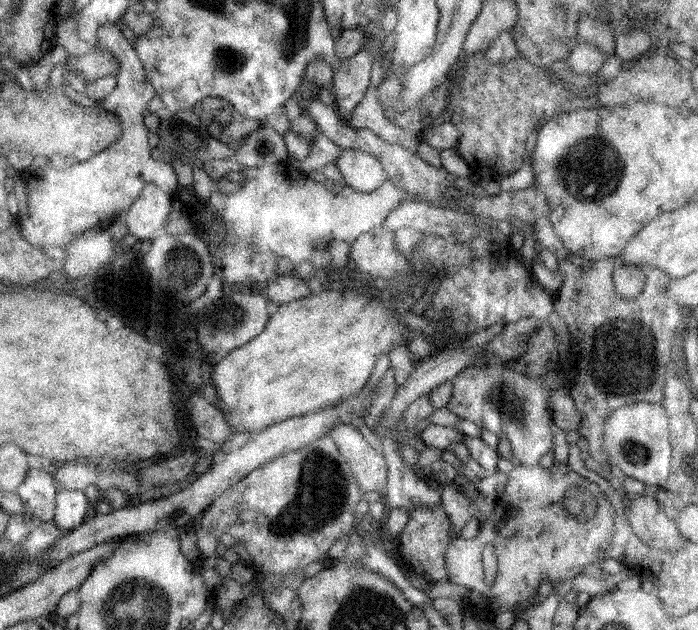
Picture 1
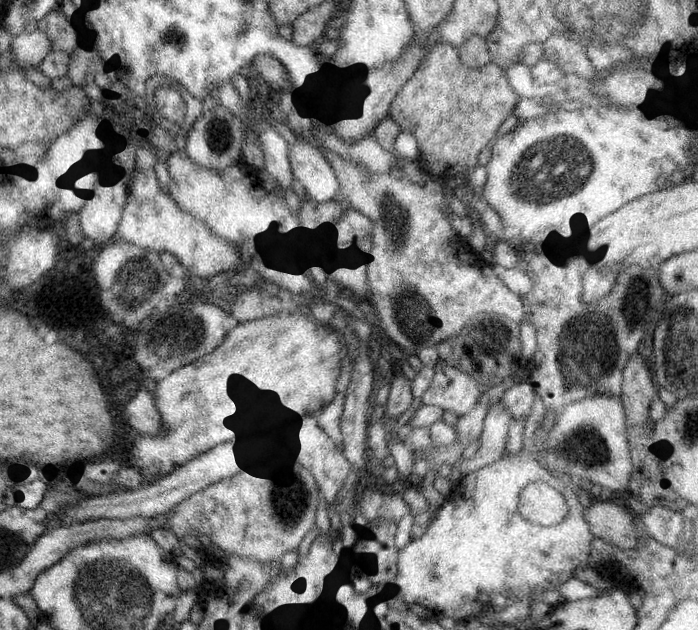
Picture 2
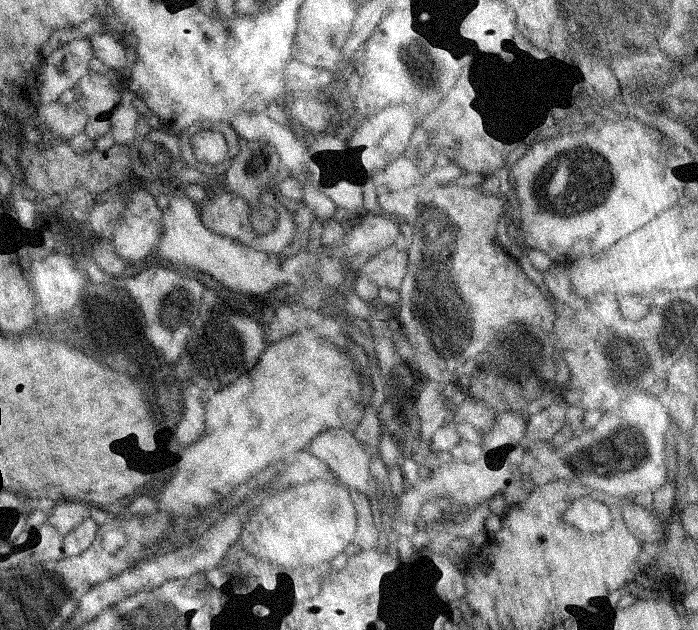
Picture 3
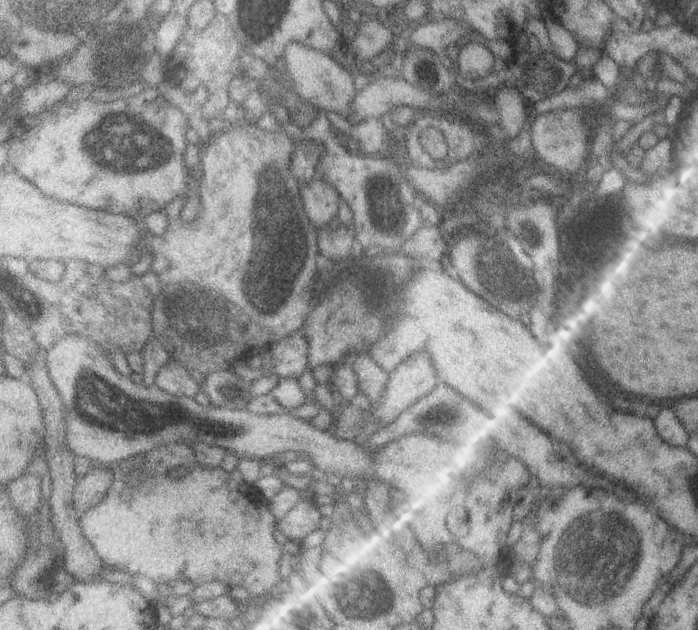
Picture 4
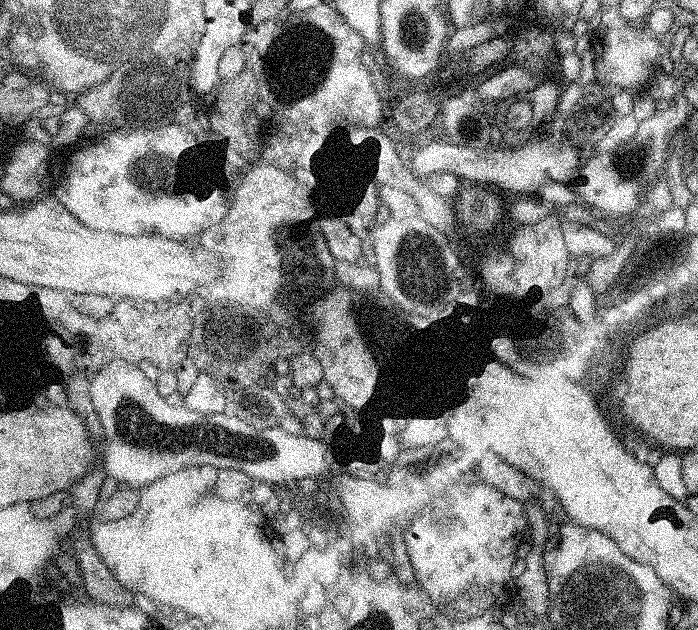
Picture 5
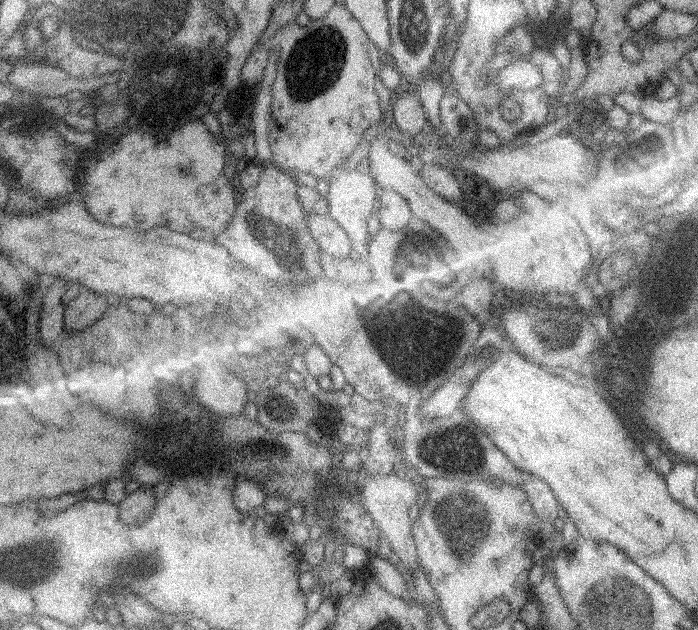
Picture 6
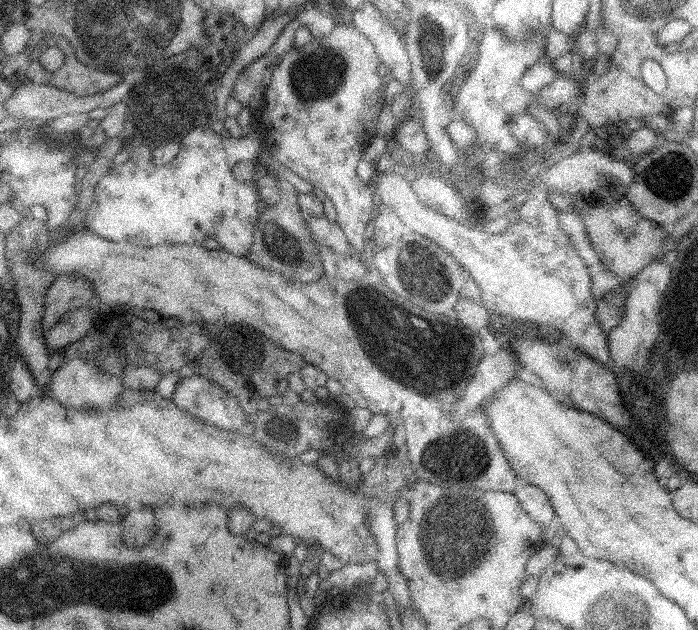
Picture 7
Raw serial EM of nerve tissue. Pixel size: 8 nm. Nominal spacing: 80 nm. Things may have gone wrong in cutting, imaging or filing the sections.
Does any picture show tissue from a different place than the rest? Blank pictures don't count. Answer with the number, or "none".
none

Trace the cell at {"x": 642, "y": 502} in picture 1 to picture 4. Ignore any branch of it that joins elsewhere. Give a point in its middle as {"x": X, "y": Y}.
{"x": 90, "y": 491}

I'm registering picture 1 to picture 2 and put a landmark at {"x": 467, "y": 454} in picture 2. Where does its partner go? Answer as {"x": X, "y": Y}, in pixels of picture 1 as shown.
{"x": 499, "y": 462}

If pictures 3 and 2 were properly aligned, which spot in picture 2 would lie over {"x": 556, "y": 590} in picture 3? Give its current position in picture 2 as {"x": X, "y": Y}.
{"x": 489, "y": 576}

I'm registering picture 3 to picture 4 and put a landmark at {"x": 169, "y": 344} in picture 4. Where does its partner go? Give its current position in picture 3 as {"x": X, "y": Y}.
{"x": 542, "y": 385}

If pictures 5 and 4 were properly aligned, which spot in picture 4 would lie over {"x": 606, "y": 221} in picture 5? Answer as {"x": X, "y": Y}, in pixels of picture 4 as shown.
{"x": 562, "y": 171}

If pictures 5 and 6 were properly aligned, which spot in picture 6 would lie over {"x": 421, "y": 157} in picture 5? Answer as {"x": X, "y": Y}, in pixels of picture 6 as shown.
{"x": 417, "y": 154}

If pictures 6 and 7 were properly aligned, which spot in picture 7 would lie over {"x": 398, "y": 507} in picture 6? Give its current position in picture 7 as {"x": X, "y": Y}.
{"x": 389, "y": 518}

